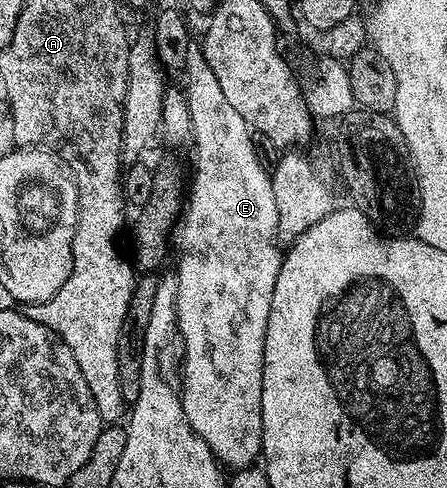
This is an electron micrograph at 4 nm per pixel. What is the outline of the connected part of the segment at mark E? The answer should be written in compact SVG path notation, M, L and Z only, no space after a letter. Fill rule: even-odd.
M192 41L187 48L187 61L183 70L185 76L185 84L183 90L185 93L185 100L189 106L189 116L191 117L191 125L189 130L191 132L191 144L193 143L193 167L197 172L193 175L193 193L188 194L187 208L183 213L183 222L179 227L179 235L181 231L181 260L177 263L175 274L177 276L177 320L179 321L179 329L181 330L181 346L183 348L183 386L181 389L181 404L183 405L183 413L187 417L187 421L191 425L191 429L199 437L203 437L203 441L207 441L207 449L211 449L211 453L217 458L217 462L221 464L222 468L230 469L234 472L243 471L246 467L252 467L261 459L261 446L263 445L263 349L265 348L265 338L267 337L267 317L271 317L271 293L275 293L275 281L279 277L279 269L281 268L281 260L283 258L282 248L279 246L275 236L277 233L277 222L279 221L279 213L275 210L275 193L271 193L271 175L263 165L257 160L255 145L252 144L251 128L243 121L243 117L239 114L232 105L227 101L227 96L223 93L223 88L219 85L219 80L215 77L215 73L211 73L211 65L207 65L205 54L201 48L200 42Z

